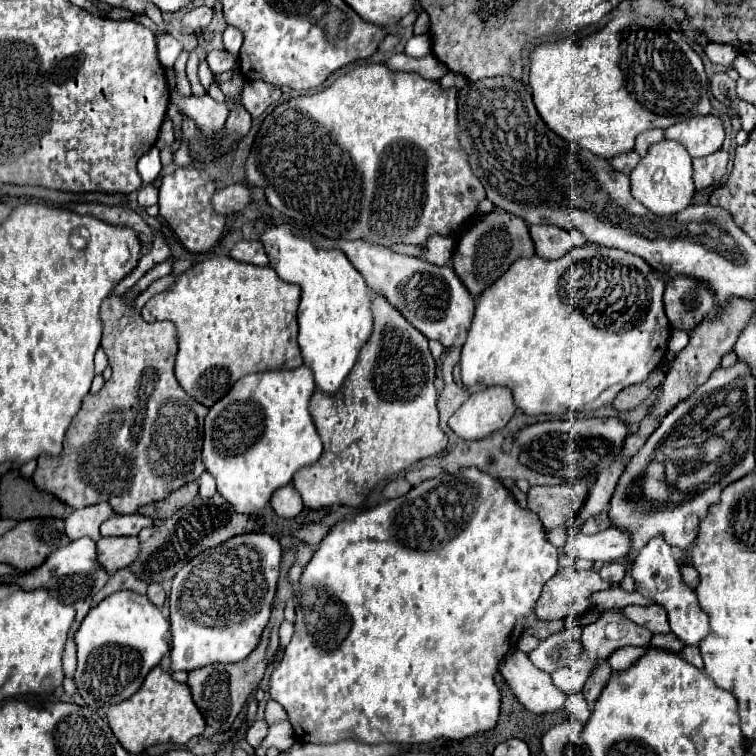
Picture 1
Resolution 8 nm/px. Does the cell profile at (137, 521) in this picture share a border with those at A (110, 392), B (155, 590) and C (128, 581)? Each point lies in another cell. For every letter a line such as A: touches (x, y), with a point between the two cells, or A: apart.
A: touches (126, 514)
B: apart
C: apart

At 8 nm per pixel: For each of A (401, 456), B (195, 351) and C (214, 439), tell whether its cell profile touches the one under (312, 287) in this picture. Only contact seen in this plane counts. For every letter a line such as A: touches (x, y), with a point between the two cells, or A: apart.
A: touches (359, 352)
B: touches (297, 308)
C: touches (312, 375)

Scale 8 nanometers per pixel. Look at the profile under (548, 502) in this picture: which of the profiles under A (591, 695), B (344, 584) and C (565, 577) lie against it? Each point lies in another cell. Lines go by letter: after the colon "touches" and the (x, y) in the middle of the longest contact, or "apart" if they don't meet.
A: apart
B: touches (537, 517)
C: apart

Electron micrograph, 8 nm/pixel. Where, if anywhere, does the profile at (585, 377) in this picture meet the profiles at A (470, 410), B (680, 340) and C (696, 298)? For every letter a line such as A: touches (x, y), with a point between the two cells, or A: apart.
A: touches (505, 387)
B: touches (668, 339)
C: touches (664, 307)

